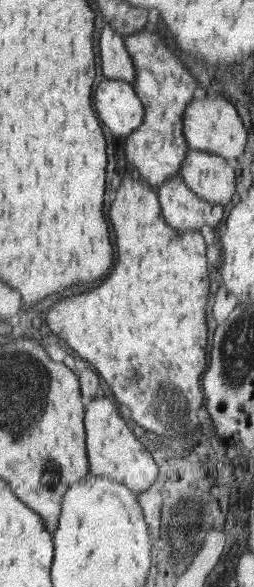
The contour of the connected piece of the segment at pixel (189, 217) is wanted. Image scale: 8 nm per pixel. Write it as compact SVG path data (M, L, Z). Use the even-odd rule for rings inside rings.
M180 176L164 182L158 193L165 218L174 230L186 232L201 226L213 229L222 220L223 205L204 202Z

